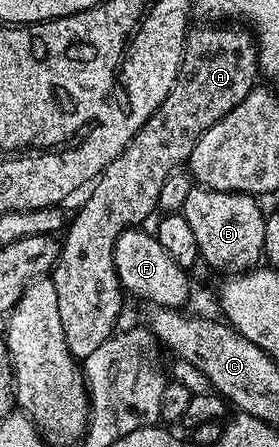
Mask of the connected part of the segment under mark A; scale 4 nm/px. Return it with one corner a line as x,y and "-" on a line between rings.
240,24
204,25
208,26
189,29
184,40
184,59
166,100
162,100
150,120
138,128
130,144
95,179
88,199
77,214
71,215
66,227
50,277
54,292
58,292
62,332
77,360
90,356
117,329
116,321
126,299
126,291
114,268
114,244
118,236
124,230
139,227
152,213
157,213
166,176
181,169
194,152
194,144
226,112
238,108
257,85
258,47
253,31

